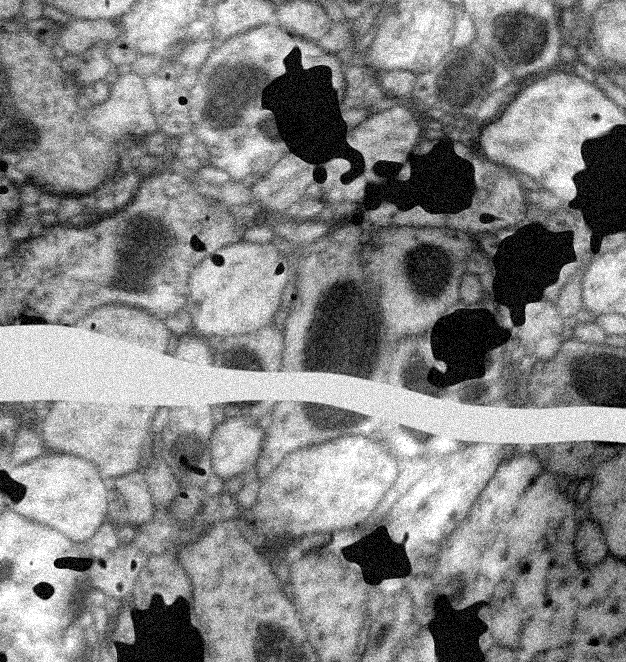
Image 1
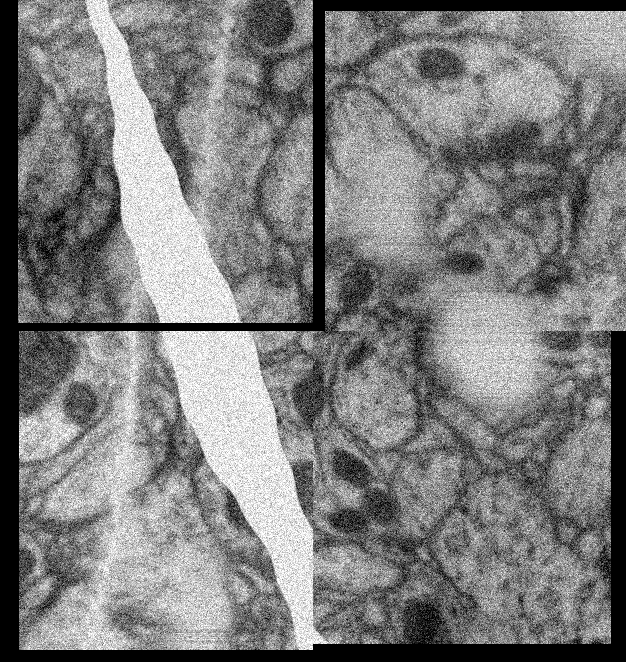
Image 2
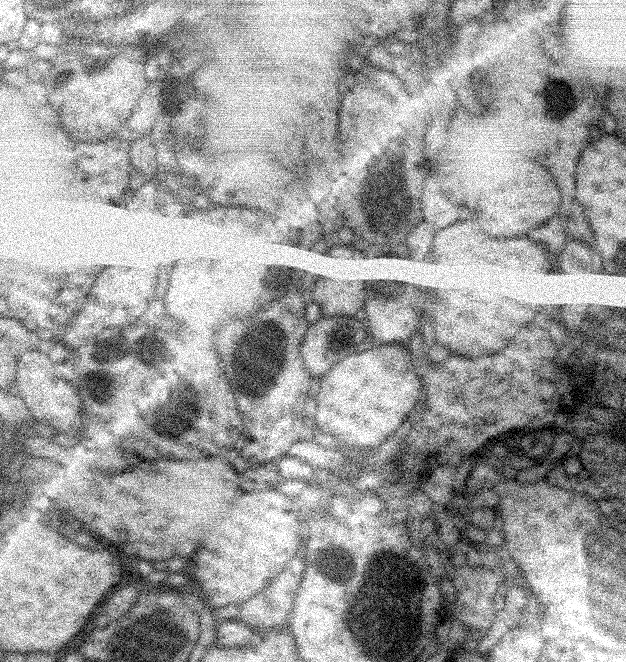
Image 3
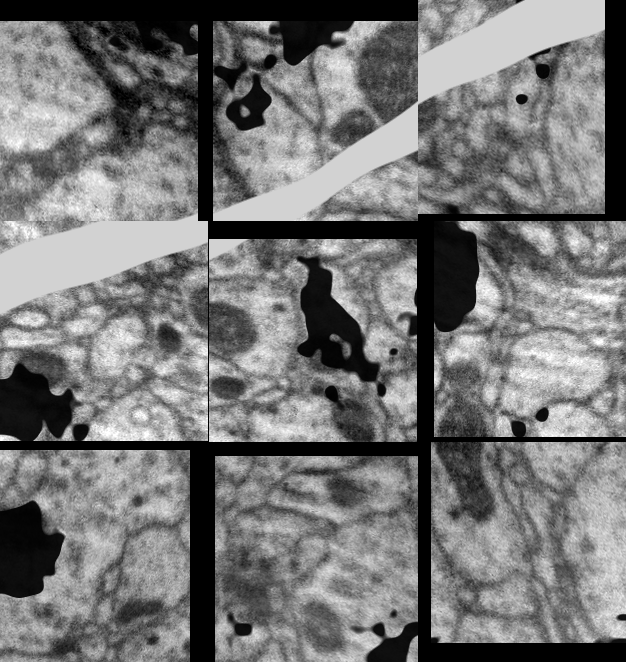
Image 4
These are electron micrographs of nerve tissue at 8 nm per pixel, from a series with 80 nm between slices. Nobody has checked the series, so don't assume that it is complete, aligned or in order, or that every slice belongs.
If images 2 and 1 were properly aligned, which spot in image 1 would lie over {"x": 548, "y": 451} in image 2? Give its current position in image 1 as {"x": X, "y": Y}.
{"x": 413, "y": 624}

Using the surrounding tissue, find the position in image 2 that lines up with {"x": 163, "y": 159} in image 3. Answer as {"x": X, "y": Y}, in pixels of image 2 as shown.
{"x": 491, "y": 432}

